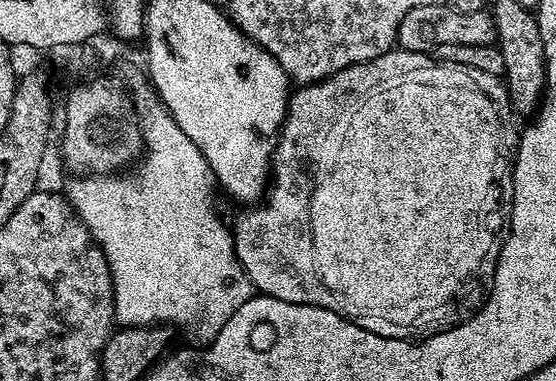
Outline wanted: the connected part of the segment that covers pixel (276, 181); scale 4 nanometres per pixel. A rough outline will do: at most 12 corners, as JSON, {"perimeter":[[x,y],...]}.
{"perimeter":[[397,47],[293,90],[259,294],[459,324],[516,152],[492,75]]}

